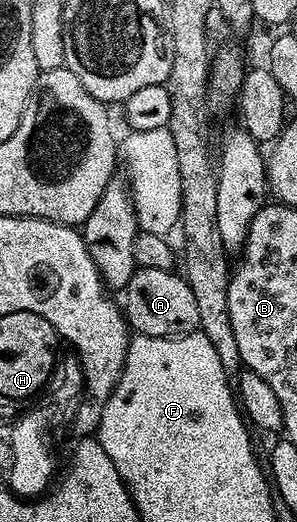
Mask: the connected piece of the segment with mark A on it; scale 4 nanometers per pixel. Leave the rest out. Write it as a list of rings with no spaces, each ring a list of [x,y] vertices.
[[[153,267],[137,268],[130,283],[122,291],[122,312],[136,333],[151,337],[185,337],[200,328],[198,302],[187,280],[179,272]]]

